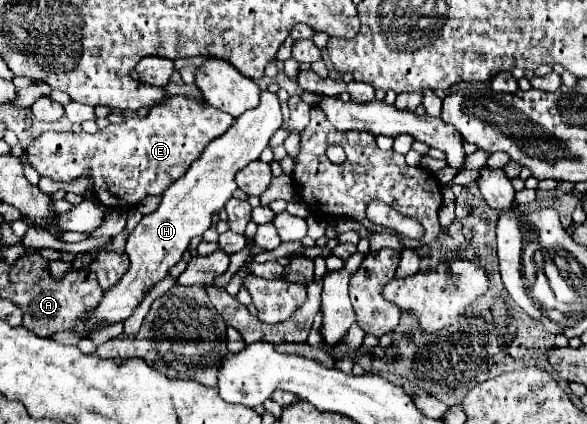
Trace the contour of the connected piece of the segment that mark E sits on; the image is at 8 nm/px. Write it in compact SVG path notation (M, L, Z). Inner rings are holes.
M173 95L153 105L147 117L123 119L123 123L99 129L95 135L45 131L27 145L25 155L39 175L53 181L89 177L95 197L105 207L129 211L149 195L163 195L173 181L183 177L185 169L197 159L197 153L233 123L231 115L211 107L205 99L197 101L187 95Z

